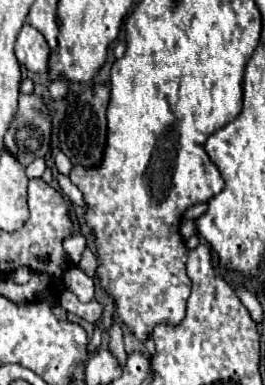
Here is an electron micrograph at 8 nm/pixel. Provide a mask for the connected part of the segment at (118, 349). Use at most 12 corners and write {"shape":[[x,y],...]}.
{"shape":[[115,321],[111,325],[109,349],[123,365],[127,353],[123,349],[123,333]]}

